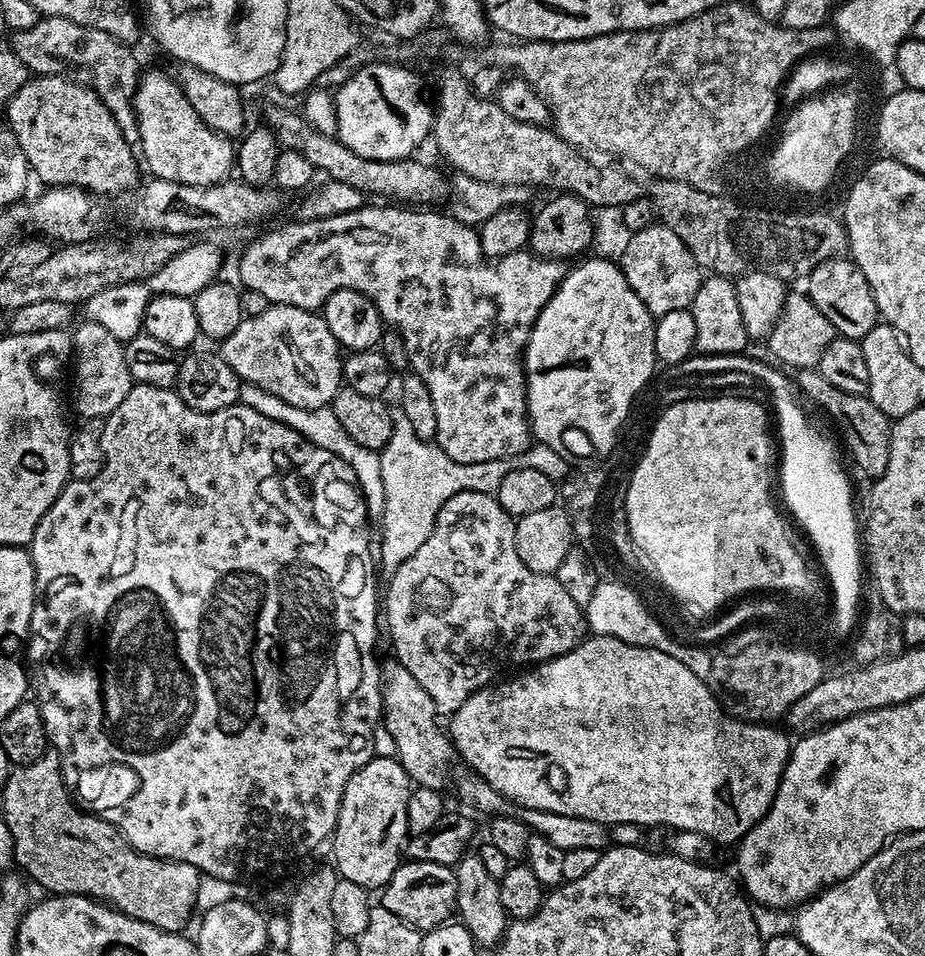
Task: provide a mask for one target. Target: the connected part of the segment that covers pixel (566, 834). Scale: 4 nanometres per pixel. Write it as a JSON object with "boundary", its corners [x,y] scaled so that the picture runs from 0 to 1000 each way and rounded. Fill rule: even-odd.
{"boundary":[[[426,688],[414,691],[411,701],[411,734],[413,737],[413,762],[424,773],[426,790],[439,810],[455,824],[468,824],[478,831],[490,828],[511,850],[520,849],[524,856],[547,854],[560,856],[581,874],[603,885],[603,889],[652,889],[658,886],[658,867],[638,856],[621,856],[616,851],[599,851],[599,847],[577,847],[557,841],[551,835],[538,831],[512,804],[507,803],[489,779],[489,771],[475,757],[474,746],[465,726],[456,722],[448,705],[439,701]],[[484,827],[484,828],[483,828]],[[515,848],[515,849],[514,849]]]}

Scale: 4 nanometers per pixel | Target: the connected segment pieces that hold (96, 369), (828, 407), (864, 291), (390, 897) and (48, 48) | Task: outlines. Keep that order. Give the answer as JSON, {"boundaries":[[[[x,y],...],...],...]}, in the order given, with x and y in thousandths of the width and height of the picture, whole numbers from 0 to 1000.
{"boundaries":[[[[90,336],[79,346],[79,386],[82,385],[82,429],[91,437],[116,438],[130,427],[136,413],[145,408],[145,399],[136,383],[133,359],[128,357],[112,341]]],[[[867,385],[859,390],[859,401],[864,409],[875,414],[891,431],[899,434],[908,456],[912,459],[911,472],[921,476],[921,481],[938,497],[938,500],[952,498],[958,492],[958,483],[962,483],[962,454],[964,453],[965,440],[937,413],[924,414],[915,408],[906,408],[889,395],[889,391],[882,385]]],[[[911,267],[901,268],[899,271],[880,278],[880,282],[871,290],[871,309],[889,324],[889,329],[897,336],[897,341],[915,354],[930,356],[951,335],[951,325],[945,316],[945,308],[941,303],[941,295],[936,295],[936,287],[925,277],[924,272]]],[[[438,899],[413,930],[413,949],[422,952],[422,956],[430,956],[430,960],[435,960],[435,964],[443,970],[459,976],[490,961],[494,935],[493,913],[485,905]]],[[[48,17],[37,27],[16,35],[12,39],[11,53],[19,56],[28,65],[31,76],[41,79],[72,79],[81,88],[92,88],[110,103],[115,115],[123,119],[128,136],[144,153],[151,150],[149,123],[143,110],[147,101],[147,92],[151,88],[154,71],[147,68],[147,59],[139,47],[119,40],[110,31],[89,27],[76,19]]]]}

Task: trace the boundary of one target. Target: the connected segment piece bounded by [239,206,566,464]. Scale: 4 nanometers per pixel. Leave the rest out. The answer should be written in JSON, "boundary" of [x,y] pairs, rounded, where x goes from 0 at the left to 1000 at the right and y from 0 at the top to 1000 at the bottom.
{"boundary":[[[391,215],[374,224],[363,224],[357,228],[344,228],[343,230],[317,228],[312,234],[303,234],[299,238],[283,244],[259,268],[261,294],[258,293],[258,296],[269,305],[283,308],[283,312],[288,312],[291,319],[322,320],[334,324],[349,323],[352,312],[357,312],[357,308],[365,303],[387,303],[387,308],[404,316],[416,340],[427,345],[435,354],[435,358],[439,358],[441,384],[461,402],[462,407],[465,408],[466,419],[469,421],[469,439],[472,442],[469,459],[471,465],[482,475],[486,475],[491,483],[501,485],[545,481],[549,477],[564,475],[577,462],[575,445],[571,442],[571,394],[566,391],[566,364],[571,361],[571,355],[575,348],[575,338],[579,336],[582,328],[590,320],[590,316],[595,316],[595,312],[601,305],[601,300],[610,293],[611,273],[587,272],[586,269],[577,267],[574,262],[552,264],[532,271],[524,268],[521,262],[518,242],[511,235],[494,230],[492,225],[479,226],[478,223],[471,222],[476,220],[451,220],[445,215],[398,217]]]}

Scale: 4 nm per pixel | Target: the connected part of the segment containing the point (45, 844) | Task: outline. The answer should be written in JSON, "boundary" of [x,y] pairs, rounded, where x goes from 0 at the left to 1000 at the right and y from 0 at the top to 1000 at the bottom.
{"boundary":[[[53,785],[37,797],[16,800],[9,809],[8,818],[2,821],[2,828],[2,856],[13,873],[13,894],[16,903],[26,907],[25,915],[36,926],[44,925],[52,935],[98,937],[101,941],[107,941],[118,950],[126,950],[132,956],[149,964],[158,964],[171,973],[198,976],[199,970],[209,965],[208,953],[212,950],[212,936],[216,933],[218,913],[196,900],[159,895],[146,887],[124,862],[88,844],[79,829],[69,821],[65,790],[62,787]]]}

